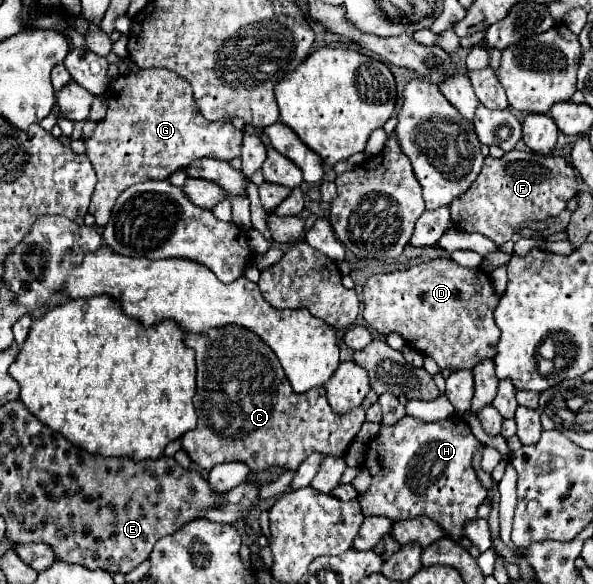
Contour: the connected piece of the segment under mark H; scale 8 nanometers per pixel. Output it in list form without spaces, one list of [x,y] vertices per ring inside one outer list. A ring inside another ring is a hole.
[[[404,415],[396,425],[380,425],[378,435],[368,443],[364,455],[364,467],[372,475],[372,485],[368,487],[368,491],[358,495],[364,515],[382,515],[392,521],[426,515],[434,519],[450,539],[460,541],[464,537],[464,525],[478,519],[478,505],[488,495],[476,471],[472,469],[472,455],[480,447],[480,441],[476,441],[476,437],[458,417],[424,423],[416,417]]]

